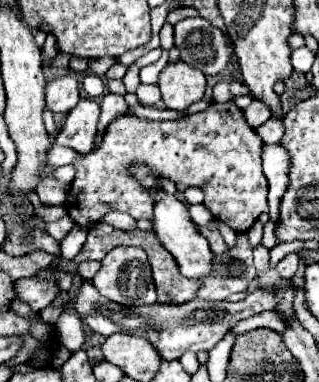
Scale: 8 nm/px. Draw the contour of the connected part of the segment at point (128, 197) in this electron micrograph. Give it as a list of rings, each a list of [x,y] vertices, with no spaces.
[[[230,100],[226,104],[216,104],[212,102],[210,108],[196,112],[196,114],[186,114],[178,120],[168,120],[168,122],[152,122],[152,120],[142,120],[136,116],[120,116],[106,128],[106,136],[100,148],[92,150],[84,158],[74,160],[76,168],[76,178],[70,186],[68,198],[66,198],[66,210],[74,218],[78,226],[90,228],[100,222],[100,218],[108,210],[120,210],[130,214],[132,218],[152,218],[152,208],[154,200],[150,198],[150,192],[144,190],[132,176],[128,176],[128,166],[134,162],[146,162],[152,172],[160,178],[170,178],[174,182],[190,184],[190,186],[200,186],[204,188],[203,204],[212,212],[214,218],[226,222],[230,228],[236,232],[248,232],[252,224],[260,218],[260,214],[268,212],[268,182],[262,172],[262,140],[256,134],[254,128],[248,126],[244,112]]]

